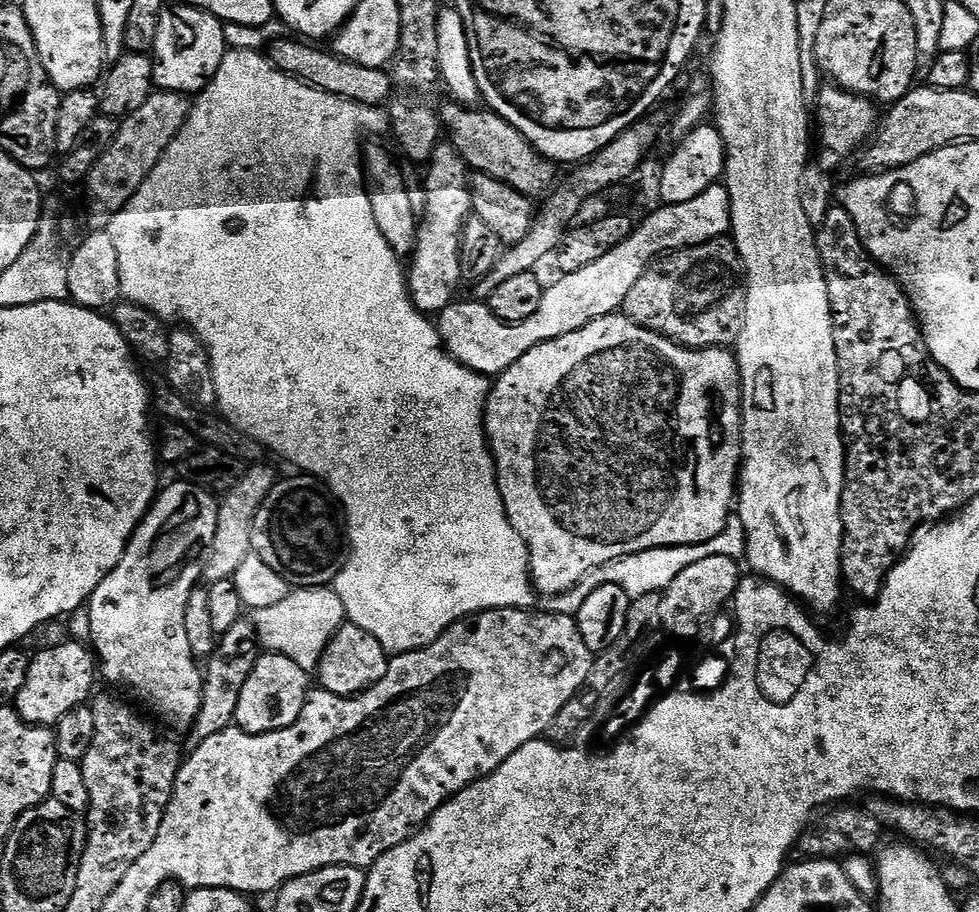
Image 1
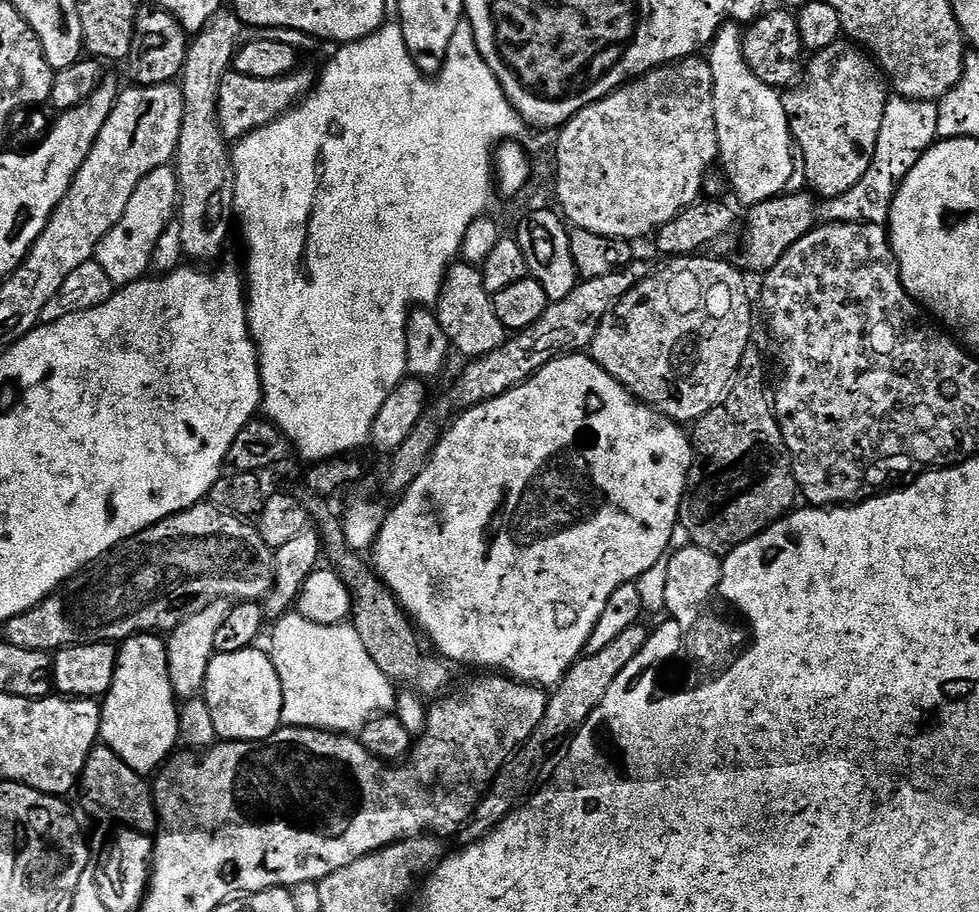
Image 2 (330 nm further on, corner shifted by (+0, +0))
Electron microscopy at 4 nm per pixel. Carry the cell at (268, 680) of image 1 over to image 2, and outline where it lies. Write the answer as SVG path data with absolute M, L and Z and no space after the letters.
M244 646L236 653L215 653L208 661L202 697L210 708L214 730L221 741L270 738L270 734L282 727L282 684L272 665L272 657L267 651L259 652L256 648Z

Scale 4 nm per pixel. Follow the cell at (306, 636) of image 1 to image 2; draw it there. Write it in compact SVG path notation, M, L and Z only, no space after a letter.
M293 610L272 628L272 665L282 684L281 721L289 728L318 728L321 732L356 734L363 729L366 721L377 714L388 714L397 707L398 692L392 681L378 670L374 658L370 658L358 630L351 622L343 624L319 624L302 618Z

